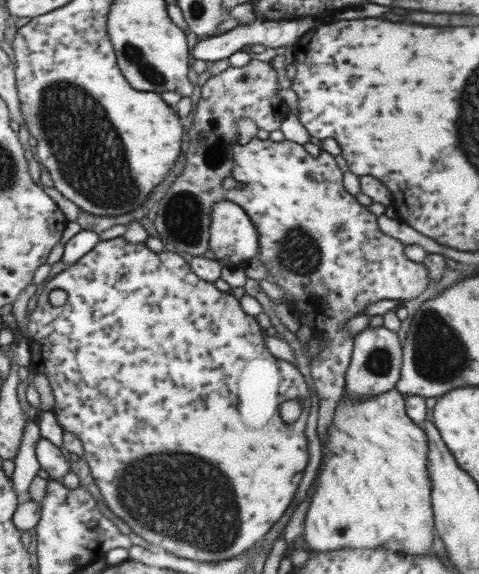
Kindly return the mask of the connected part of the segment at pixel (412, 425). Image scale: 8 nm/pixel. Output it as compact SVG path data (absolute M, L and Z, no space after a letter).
M396 388L369 398L355 398L344 391L335 406L329 434L329 454L323 458L321 474L317 478L321 486L317 486L315 496L311 498L304 521L304 541L309 545L309 550L325 553L343 549L383 548L411 556L434 552L435 519L427 473L429 442L423 428L406 413L404 395Z

